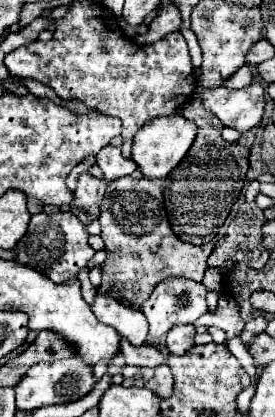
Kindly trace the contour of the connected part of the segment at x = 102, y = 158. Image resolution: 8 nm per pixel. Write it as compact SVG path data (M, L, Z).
M106 145L104 149L100 149L100 153L96 155L96 163L104 171L104 179L108 183L120 177L126 177L138 169L138 165L132 159L124 159L120 155L120 147L112 147L112 145Z

